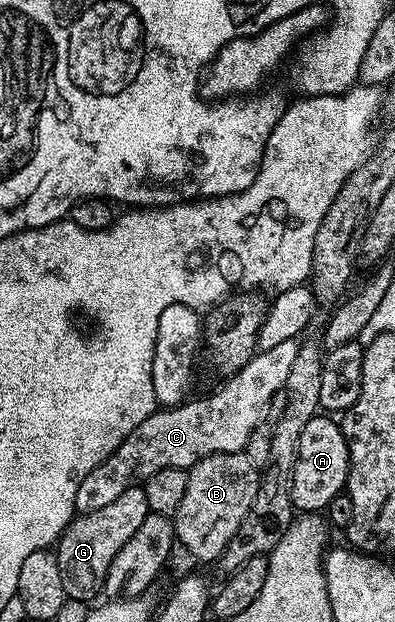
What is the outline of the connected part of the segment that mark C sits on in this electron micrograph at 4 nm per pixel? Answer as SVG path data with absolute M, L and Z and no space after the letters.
M289 340L272 346L272 350L255 351L253 358L240 371L227 375L223 379L226 381L211 396L202 396L199 400L190 398L177 406L156 410L151 416L144 418L144 422L140 422L140 426L136 426L132 434L126 436L125 442L117 445L109 455L97 461L92 474L88 474L84 482L78 484L76 498L72 501L73 507L79 513L100 510L100 506L108 506L108 502L114 502L126 488L144 482L152 474L156 474L156 470L165 468L188 470L196 462L216 452L243 451L252 430L256 430L258 423L264 419L266 408L272 402L272 398L285 389L288 370L292 370L292 362L296 362L298 346L298 340Z

